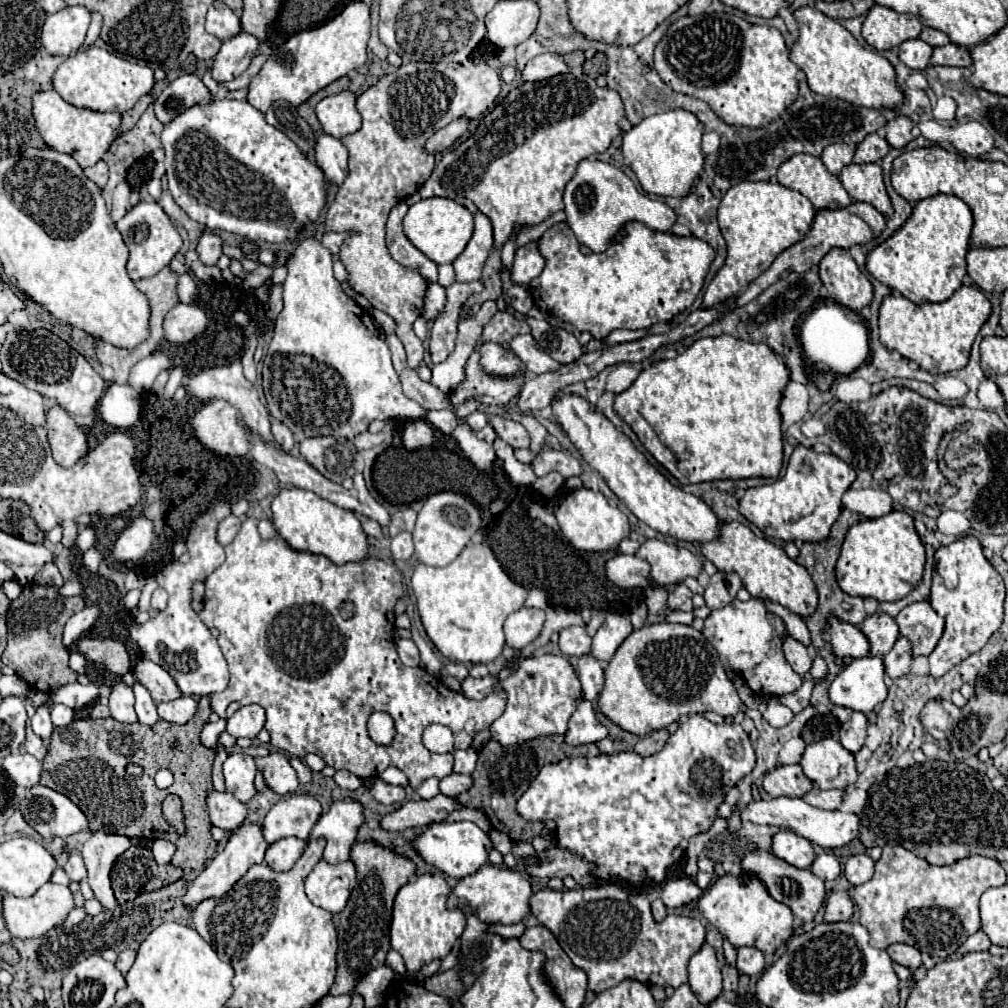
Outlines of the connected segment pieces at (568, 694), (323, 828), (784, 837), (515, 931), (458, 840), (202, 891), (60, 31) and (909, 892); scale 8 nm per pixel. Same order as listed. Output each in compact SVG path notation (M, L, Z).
M546 653L524 659L518 663L516 671L498 683L498 687L506 693L506 709L490 725L490 733L492 739L496 739L502 747L510 747L542 735L562 735L570 715L582 701L580 679L572 663L562 655Z
M356 799L336 801L326 815L318 819L310 831L308 841L326 839L324 861L342 863L350 857L350 849L356 841L356 831L364 823L364 809Z
M778 831L772 837L772 853L798 869L810 869L816 857L812 843L792 831Z
M494 923L494 925L488 925L486 931L496 933L500 937L520 937L522 931L524 931L524 925L522 923L514 923L514 925L498 925L498 923Z
M438 821L438 823L430 823L418 837L414 837L410 841L410 847L418 853L422 861L436 867L440 873L452 879L462 879L466 875L476 873L482 865L488 863L488 851L492 849L492 841L472 821L454 821L454 823Z
M242 825L238 831L234 831L224 847L222 853L218 853L206 867L204 871L186 887L186 893L182 895L182 905L186 909L196 909L204 899L210 899L210 897L222 897L224 893L228 893L234 883L246 875L248 867L254 865L254 863L262 863L264 859L264 853L266 853L268 845L262 837L262 827L260 825Z
M66 7L44 21L40 41L50 55L76 53L86 37L90 11L86 7Z
M884 847L882 857L876 863L874 877L852 889L852 899L858 905L860 923L870 933L870 945L876 949L886 949L892 943L906 943L922 953L948 959L972 933L980 929L978 899L990 887L1000 887L1006 883L1006 873L996 859L970 855L954 865L930 865L928 861L916 857L904 847Z

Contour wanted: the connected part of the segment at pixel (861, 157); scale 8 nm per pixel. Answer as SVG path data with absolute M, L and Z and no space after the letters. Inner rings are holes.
M870 133L870 137L864 137L862 143L858 143L854 153L854 163L878 163L886 153L890 151L890 145L884 137L878 133Z

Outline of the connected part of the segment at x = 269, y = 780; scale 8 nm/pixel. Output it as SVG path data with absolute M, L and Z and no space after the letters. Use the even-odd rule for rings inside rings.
M270 751L266 757L256 759L256 765L262 771L268 789L272 789L274 793L290 795L298 789L298 775L290 765L288 755L280 751Z

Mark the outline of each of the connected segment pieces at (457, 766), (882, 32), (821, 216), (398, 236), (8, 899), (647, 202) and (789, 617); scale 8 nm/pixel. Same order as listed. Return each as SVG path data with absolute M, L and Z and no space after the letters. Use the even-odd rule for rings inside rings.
M468 749L468 751L454 751L456 759L454 759L454 773L464 773L470 775L475 770L478 755L476 751Z
M874 5L862 23L864 41L878 51L892 49L906 39L914 39L920 35L920 31L922 23L918 17L898 13L882 5Z
M854 201L850 203L848 209L820 209L816 211L814 215L814 221L812 221L812 227L810 231L806 233L806 237L794 245L790 245L788 249L784 249L776 259L774 263L756 279L748 285L746 291L742 291L738 297L734 297L728 305L728 311L730 309L736 309L740 305L746 305L748 301L756 299L766 287L770 287L772 283L776 283L782 275L786 275L788 271L796 271L796 273L806 273L810 271L812 267L816 267L820 263L820 259L834 247L842 247L842 249L848 249L850 245L862 245L862 243L868 243L874 239L874 233L884 229L884 215L880 211L876 211L872 205L868 203L860 203L860 201Z
M398 203L398 205L394 205L394 209L388 215L388 223L386 223L388 251L400 265L418 271L422 277L426 277L426 281L434 283L438 277L438 265L434 261L430 261L424 253L420 253L402 231L402 219L404 219L406 211L408 211L408 205Z
M48 881L46 885L42 885L32 897L14 897L10 893L4 895L4 921L6 921L6 927L8 931L14 935L14 937L20 937L20 939L30 939L30 937L40 937L42 933L50 931L52 927L60 925L68 911L74 907L74 897L72 897L72 891L64 885L56 885L52 881Z
M582 159L578 163L578 171L564 191L564 213L576 239L594 253L604 251L628 221L640 221L654 231L670 231L676 223L676 215L666 203L642 195L618 167L600 159Z
M762 599L762 601L764 601L764 605L766 605L774 615L782 617L782 621L784 621L786 627L788 627L788 633L790 633L794 639L798 639L798 641L804 643L804 645L810 645L810 635L808 635L806 623L804 623L796 613L790 613L786 607L774 605L772 601L766 601L766 599Z

